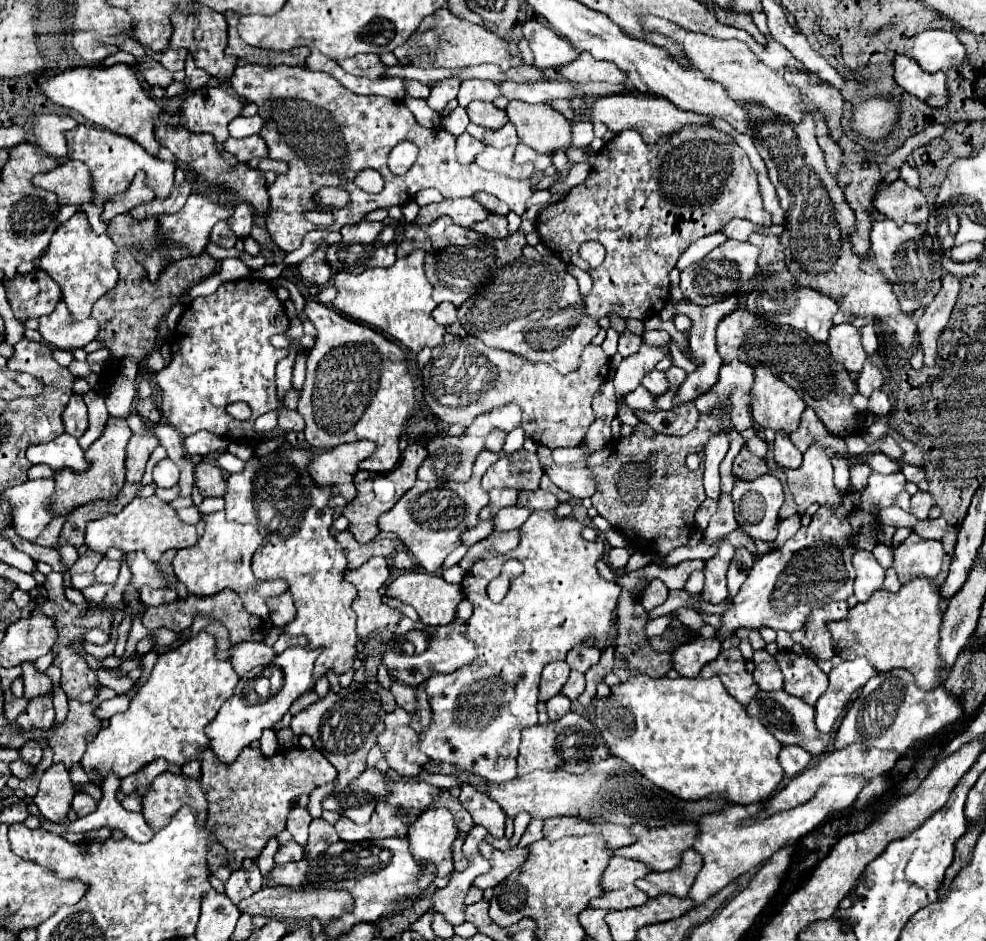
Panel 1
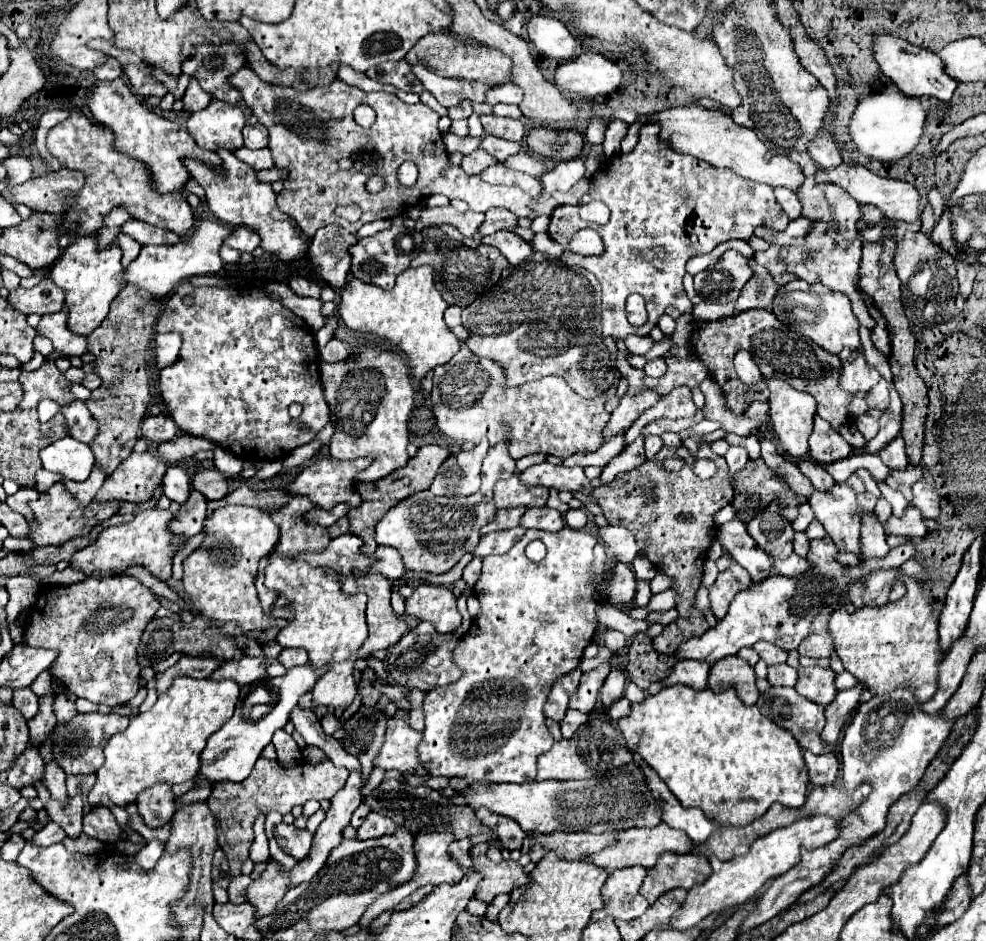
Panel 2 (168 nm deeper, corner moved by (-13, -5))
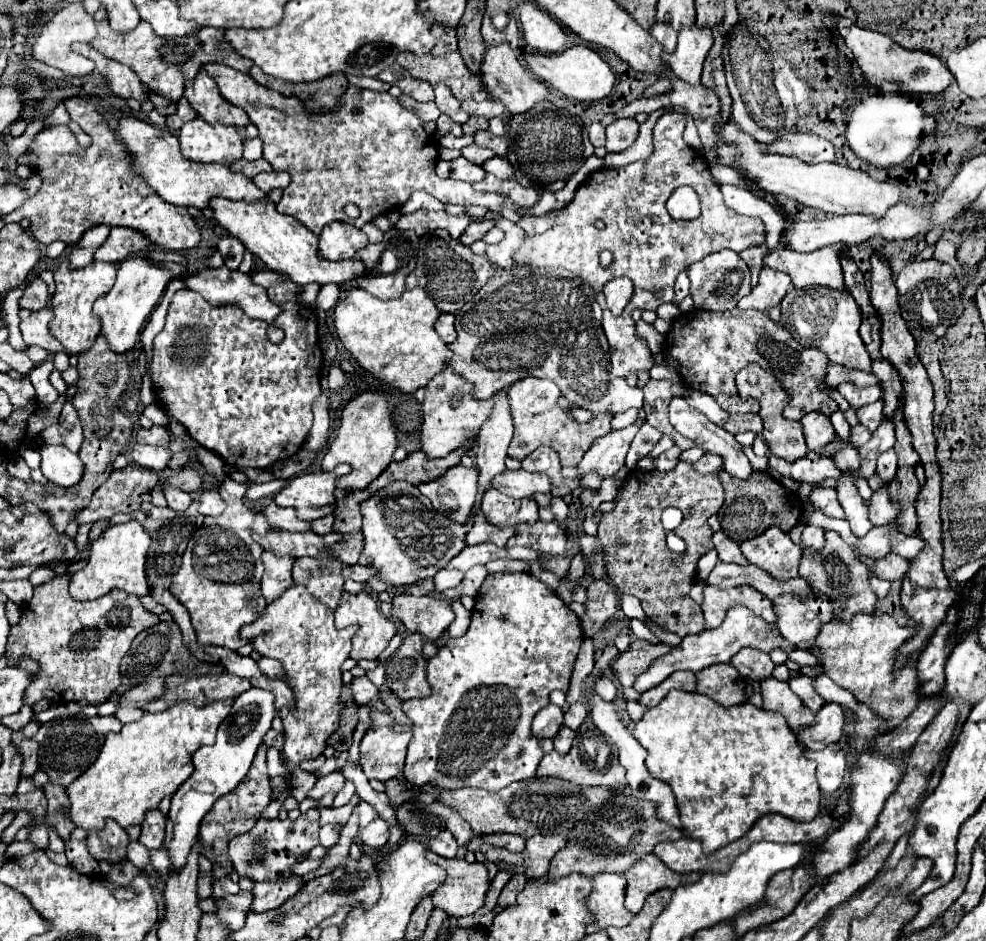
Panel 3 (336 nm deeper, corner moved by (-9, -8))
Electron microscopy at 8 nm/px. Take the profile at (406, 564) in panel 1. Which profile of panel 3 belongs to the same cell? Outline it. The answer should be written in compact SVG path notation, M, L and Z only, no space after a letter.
M301 557L293 565L293 583L303 583L305 587L311 587L313 597L317 597L321 603L329 605L329 609L337 609L343 593L343 583L347 579L353 581L365 581L373 577L373 567L363 567L359 563L345 565L337 559L321 561L313 557Z

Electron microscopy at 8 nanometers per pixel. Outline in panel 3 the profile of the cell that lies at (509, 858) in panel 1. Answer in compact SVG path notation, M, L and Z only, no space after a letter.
M433 851L425 853L429 861L441 865L447 871L441 889L431 893L433 905L443 909L449 917L473 915L483 907L485 895L489 891L487 869L483 863L467 863L465 859L445 859Z

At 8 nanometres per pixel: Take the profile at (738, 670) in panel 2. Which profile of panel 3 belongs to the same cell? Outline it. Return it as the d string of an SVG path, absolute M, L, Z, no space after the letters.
M731 663L709 665L707 669L699 671L695 677L697 677L695 691L711 697L723 707L739 705L745 701L745 693L743 693L745 683Z

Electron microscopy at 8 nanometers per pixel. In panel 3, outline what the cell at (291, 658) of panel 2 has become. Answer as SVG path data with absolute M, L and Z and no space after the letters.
M263 657L263 659L259 659L259 669L261 671L265 671L265 675L267 677L273 677L273 679L283 679L283 667L275 661L275 659L267 659L267 657Z

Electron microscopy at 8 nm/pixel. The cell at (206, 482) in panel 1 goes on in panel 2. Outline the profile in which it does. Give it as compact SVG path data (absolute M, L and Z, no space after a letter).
M199 470L193 476L193 486L207 498L207 500L221 500L229 494L227 478L219 470Z

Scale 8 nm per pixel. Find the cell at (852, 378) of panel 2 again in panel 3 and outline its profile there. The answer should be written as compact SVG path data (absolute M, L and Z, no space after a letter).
M841 383L839 387L839 393L847 399L847 403L853 407L853 409L859 409L867 403L873 403L881 397L881 389L875 389L875 387L857 387L853 383Z

